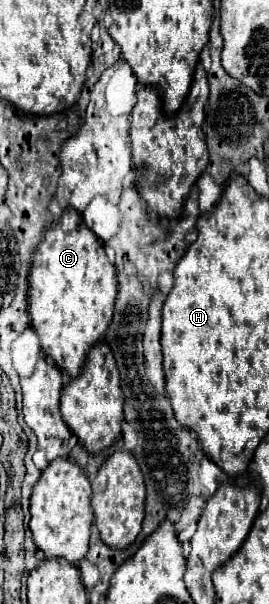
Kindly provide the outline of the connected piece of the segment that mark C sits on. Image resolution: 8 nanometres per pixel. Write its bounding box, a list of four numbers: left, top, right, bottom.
[28,209,118,377]

